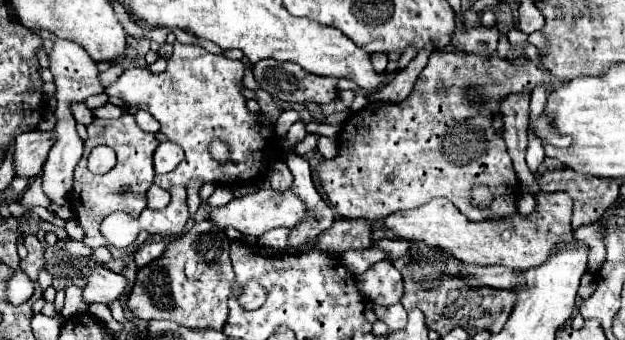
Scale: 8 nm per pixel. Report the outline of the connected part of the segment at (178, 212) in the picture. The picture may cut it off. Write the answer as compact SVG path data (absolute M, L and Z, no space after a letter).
M173 188L171 192L171 202L163 210L143 210L143 230L149 234L159 234L159 236L181 236L185 232L185 224L189 220L187 214L187 192L183 188Z

